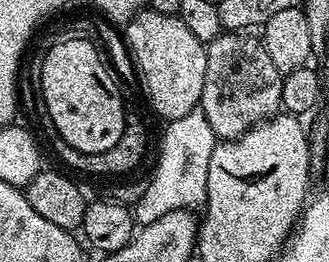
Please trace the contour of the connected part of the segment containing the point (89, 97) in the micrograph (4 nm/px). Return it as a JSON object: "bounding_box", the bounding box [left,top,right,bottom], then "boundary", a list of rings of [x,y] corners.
{"bounding_box":[40,38,124,154],"boundary":[[[73,38],[60,40],[48,48],[44,61],[40,64],[40,96],[44,99],[46,119],[54,124],[54,130],[67,144],[74,146],[74,150],[82,150],[86,154],[98,154],[110,150],[118,138],[122,138],[124,129],[124,100],[120,97],[120,88],[112,77],[110,69],[104,65],[100,57],[99,47],[90,41],[80,41]]]}

